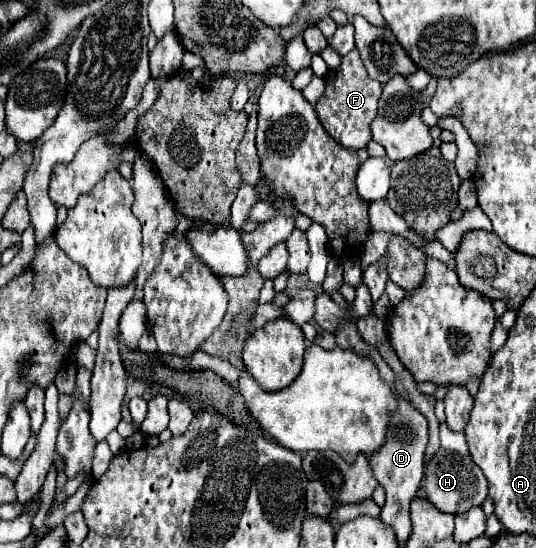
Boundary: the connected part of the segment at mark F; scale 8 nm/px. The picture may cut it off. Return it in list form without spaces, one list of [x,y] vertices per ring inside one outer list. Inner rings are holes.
[[[352,49],[348,55],[344,55],[342,65],[328,73],[326,91],[324,91],[324,95],[320,97],[320,101],[316,103],[314,109],[316,109],[316,115],[322,121],[324,129],[330,133],[330,137],[334,141],[344,145],[346,149],[358,151],[358,149],[366,147],[368,141],[372,139],[370,123],[376,117],[380,93],[382,93],[380,83],[374,83],[368,77],[358,51]]]

